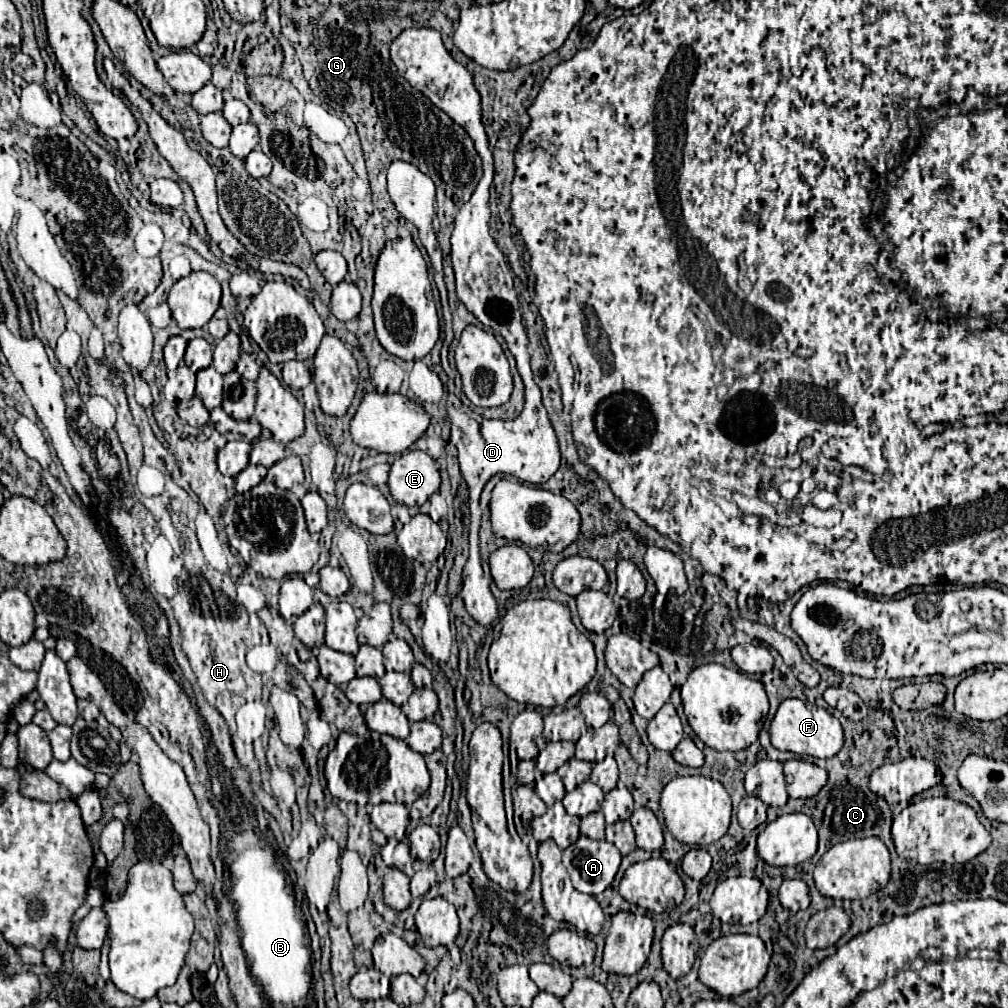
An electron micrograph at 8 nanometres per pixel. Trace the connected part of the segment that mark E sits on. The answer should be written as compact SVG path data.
M418 449L406 451L390 467L390 495L402 505L424 505L440 487L440 473L434 459Z

